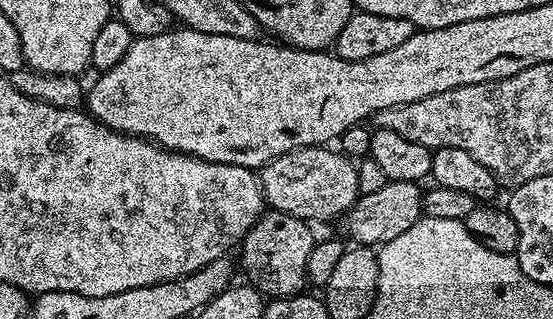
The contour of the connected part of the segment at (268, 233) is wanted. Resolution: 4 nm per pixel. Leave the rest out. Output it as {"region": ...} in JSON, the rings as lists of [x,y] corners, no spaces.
{"region":[[[277,209],[262,212],[239,246],[241,265],[249,276],[246,277],[248,284],[269,299],[304,294],[307,289],[309,260],[315,244],[315,236],[309,229],[312,228],[295,215],[287,215]]]}

